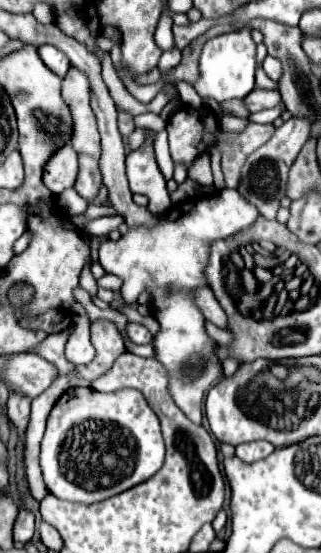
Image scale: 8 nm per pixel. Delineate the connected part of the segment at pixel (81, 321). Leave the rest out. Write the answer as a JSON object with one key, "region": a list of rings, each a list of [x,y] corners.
{"region":[[[75,301],[70,311],[72,321],[75,323],[75,332],[71,334],[65,346],[65,358],[77,366],[77,364],[91,362],[91,358],[95,356],[95,348],[89,340],[89,318],[85,308]]]}

